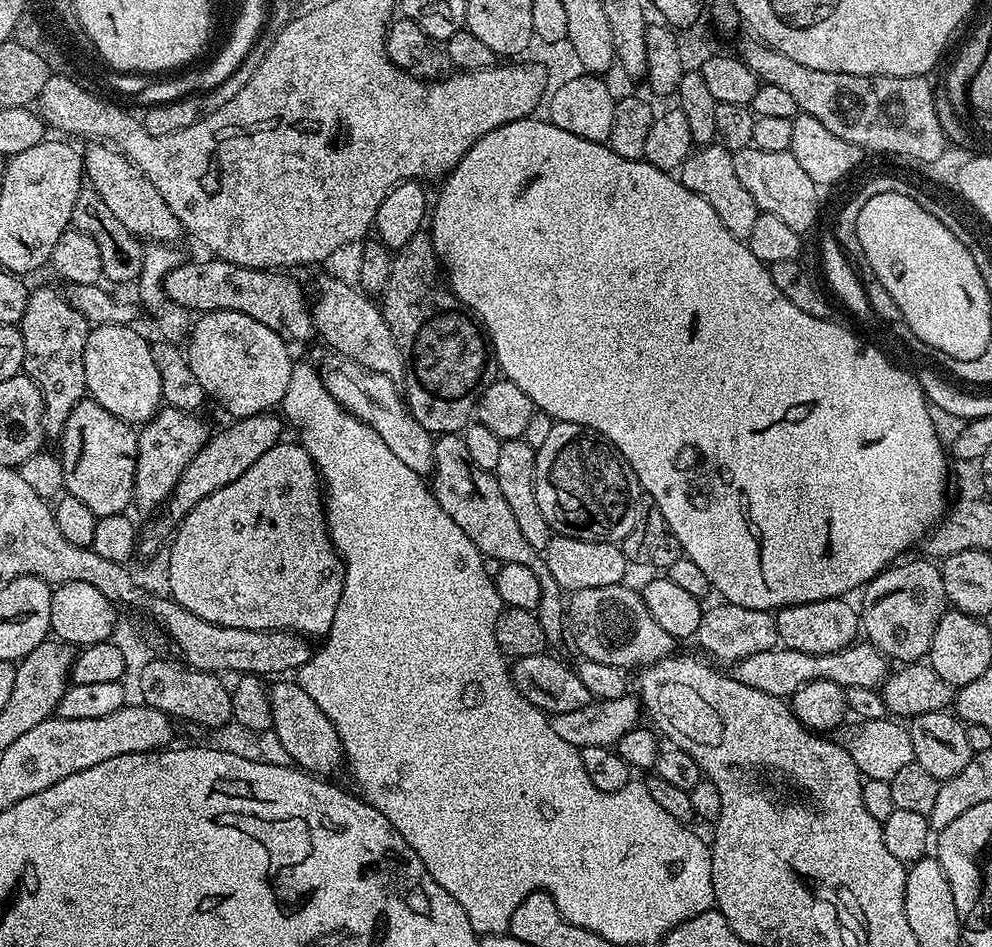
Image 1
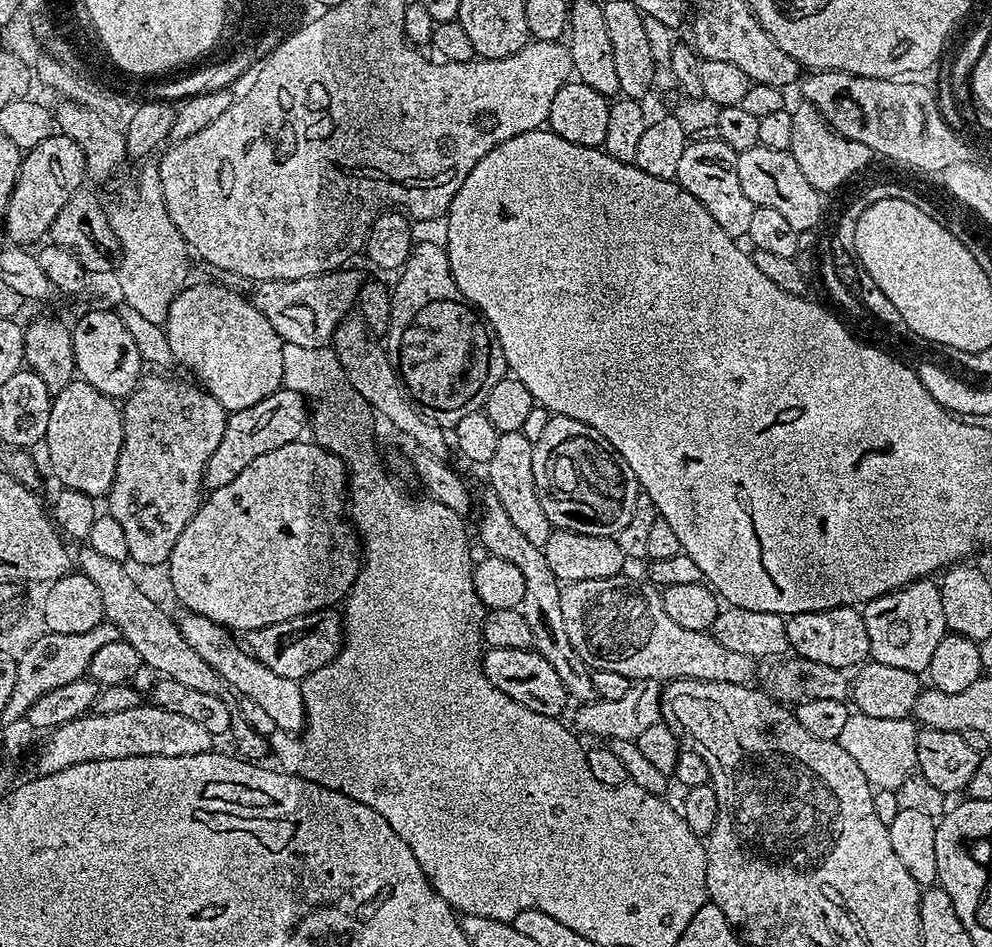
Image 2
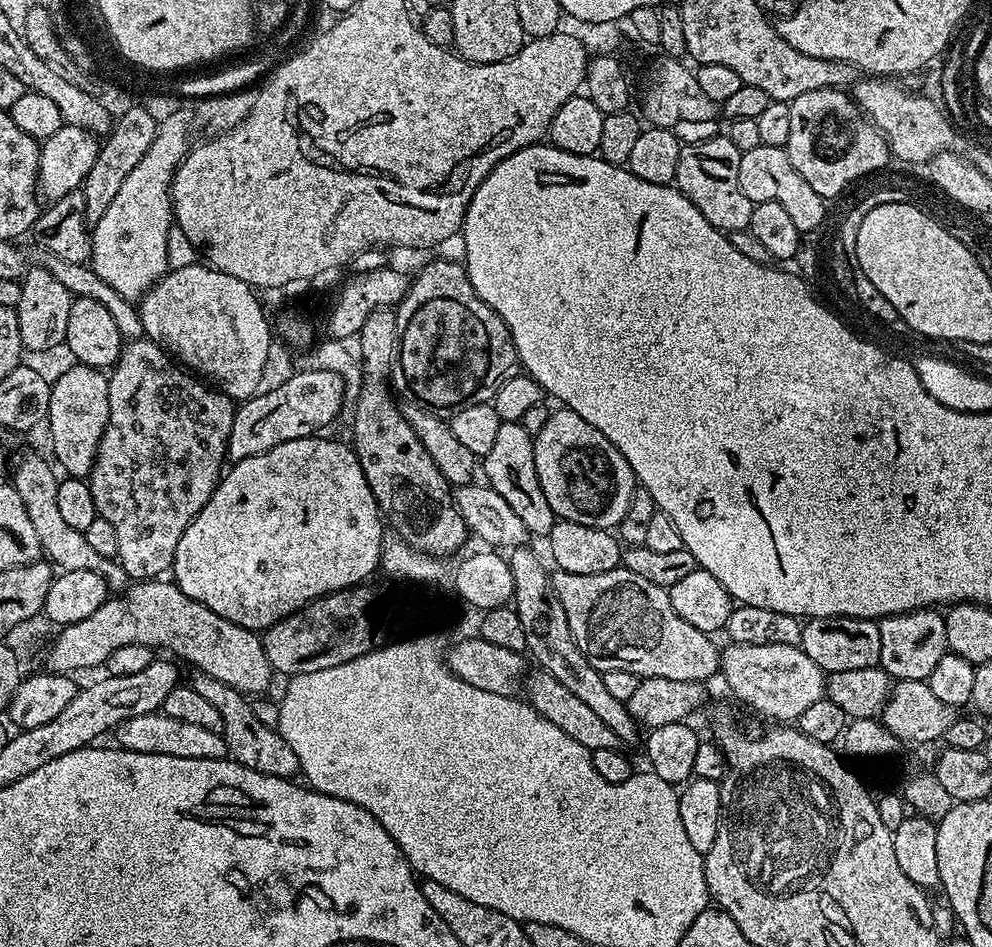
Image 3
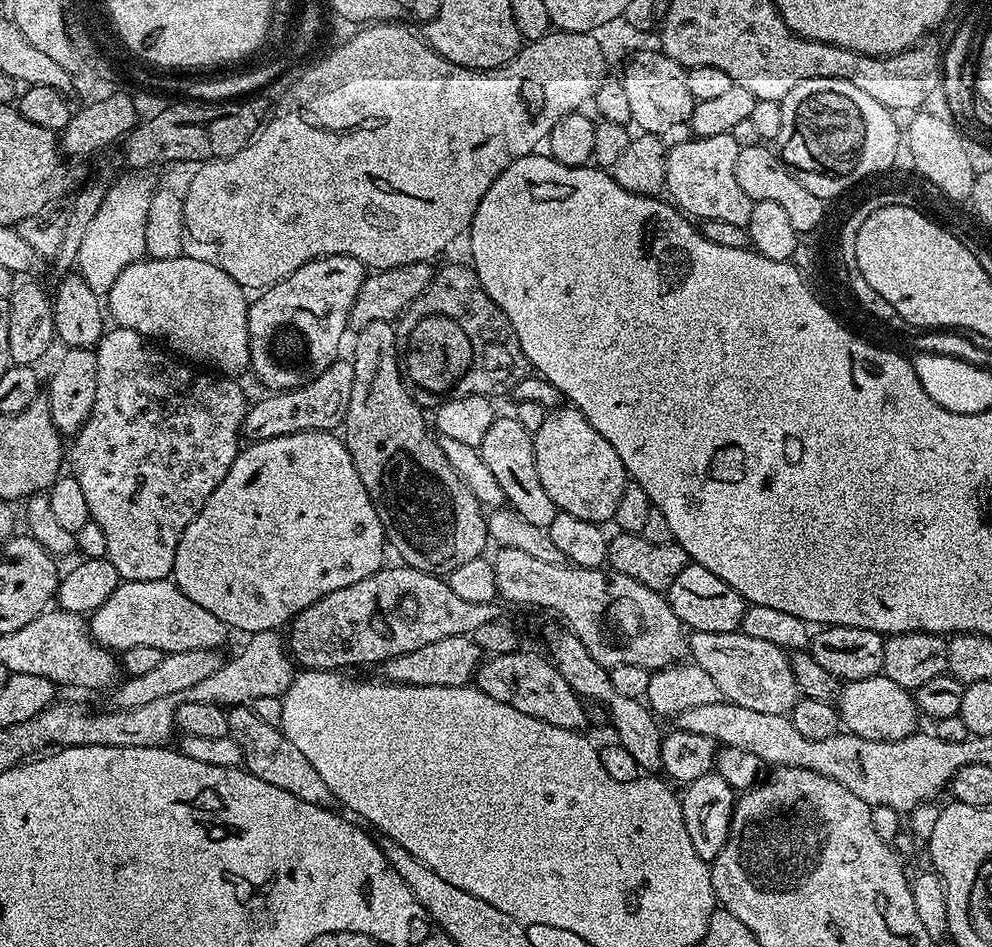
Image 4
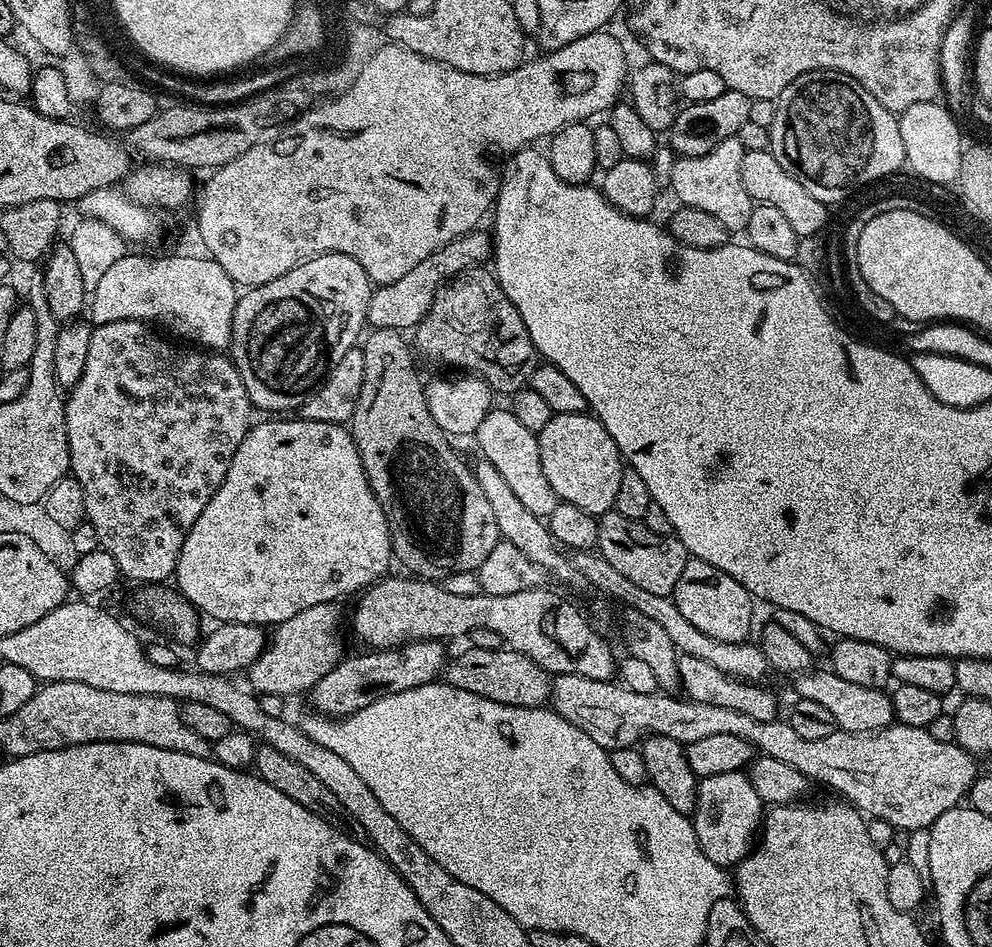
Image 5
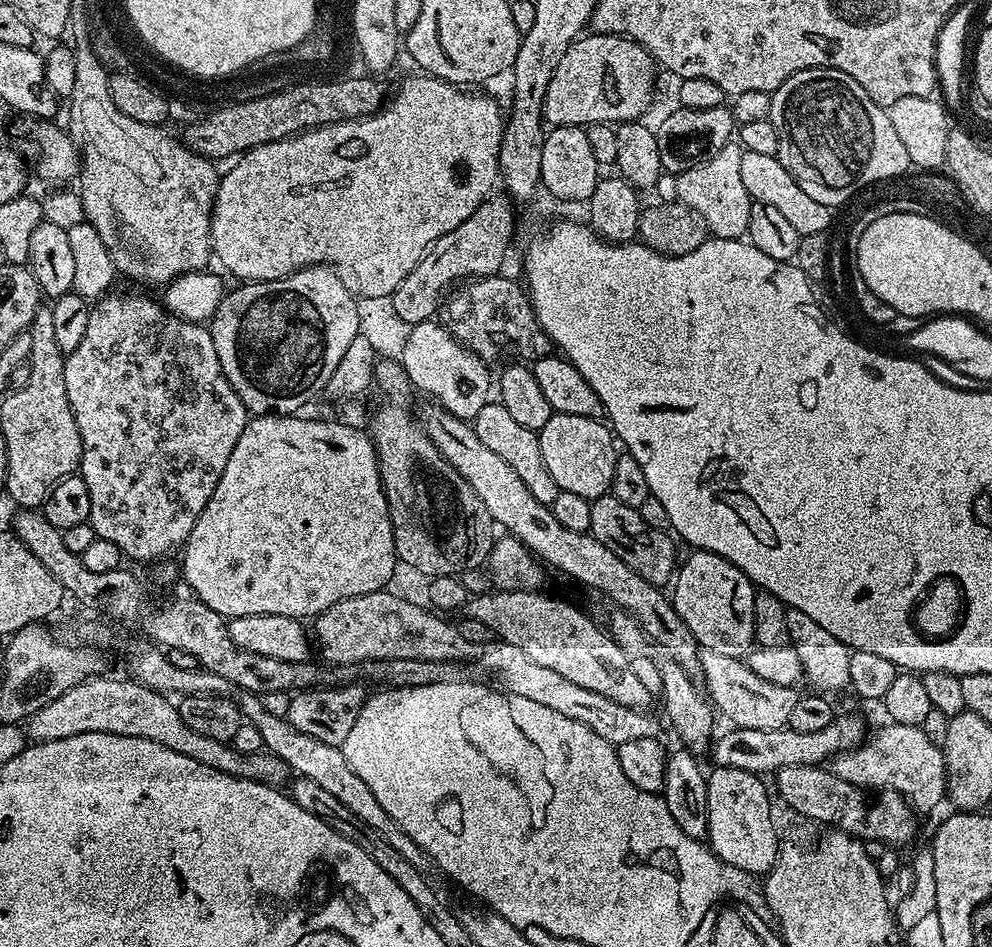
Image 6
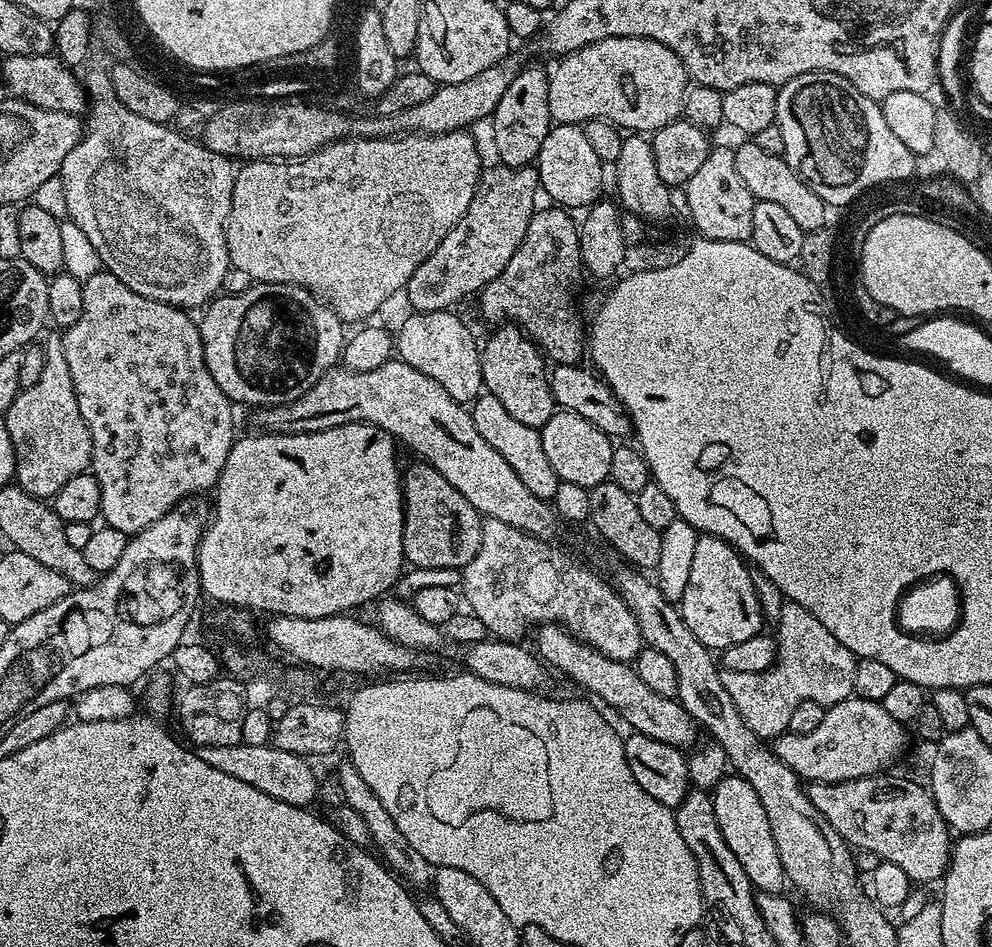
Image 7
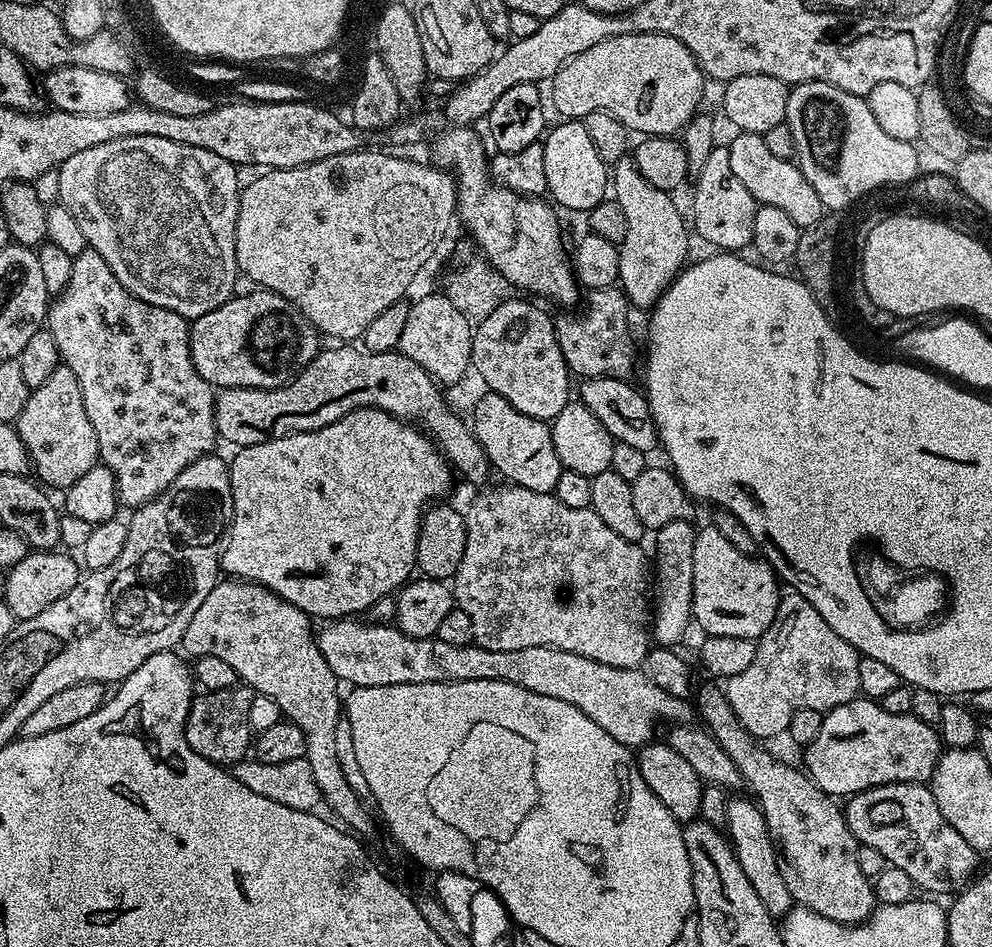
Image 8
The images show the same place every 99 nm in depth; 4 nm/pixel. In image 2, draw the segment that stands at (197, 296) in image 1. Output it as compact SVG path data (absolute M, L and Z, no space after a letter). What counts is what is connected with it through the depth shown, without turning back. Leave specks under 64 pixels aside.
M352 266L337 268L335 272L314 274L310 278L293 280L261 280L250 292L252 304L274 326L285 344L327 348L331 345L332 336L343 320L349 319L348 312L357 307L360 299L360 288L365 277L359 276Z

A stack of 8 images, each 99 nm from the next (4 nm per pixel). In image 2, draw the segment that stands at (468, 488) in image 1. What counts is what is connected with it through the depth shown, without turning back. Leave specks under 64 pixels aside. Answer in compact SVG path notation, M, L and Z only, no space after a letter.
M485 491L484 505L480 508L480 540L484 543L484 552L490 556L501 556L506 562L514 562L522 578L526 578L526 594L522 594L520 613L530 626L530 634L534 634L532 648L554 666L558 678L562 678L562 686L566 686L569 697L576 702L588 702L596 696L593 669L589 668L582 658L578 658L578 650L572 645L572 633L566 630L566 621L562 618L561 581L557 580L554 570L546 563L544 549L534 546L515 528L514 522L502 510L502 502L498 502L492 491Z

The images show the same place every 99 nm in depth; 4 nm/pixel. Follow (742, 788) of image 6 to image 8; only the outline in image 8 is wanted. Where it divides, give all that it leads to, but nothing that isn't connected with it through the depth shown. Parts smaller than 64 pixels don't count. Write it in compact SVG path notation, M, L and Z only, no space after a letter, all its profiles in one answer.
M733 799L729 803L726 836L738 858L738 866L742 866L746 878L750 878L750 886L754 886L758 898L762 898L762 906L766 906L772 917L782 918L794 906L794 901L786 886L786 878L782 878L780 859L776 856L775 846L772 845L766 818L759 804L748 800Z

